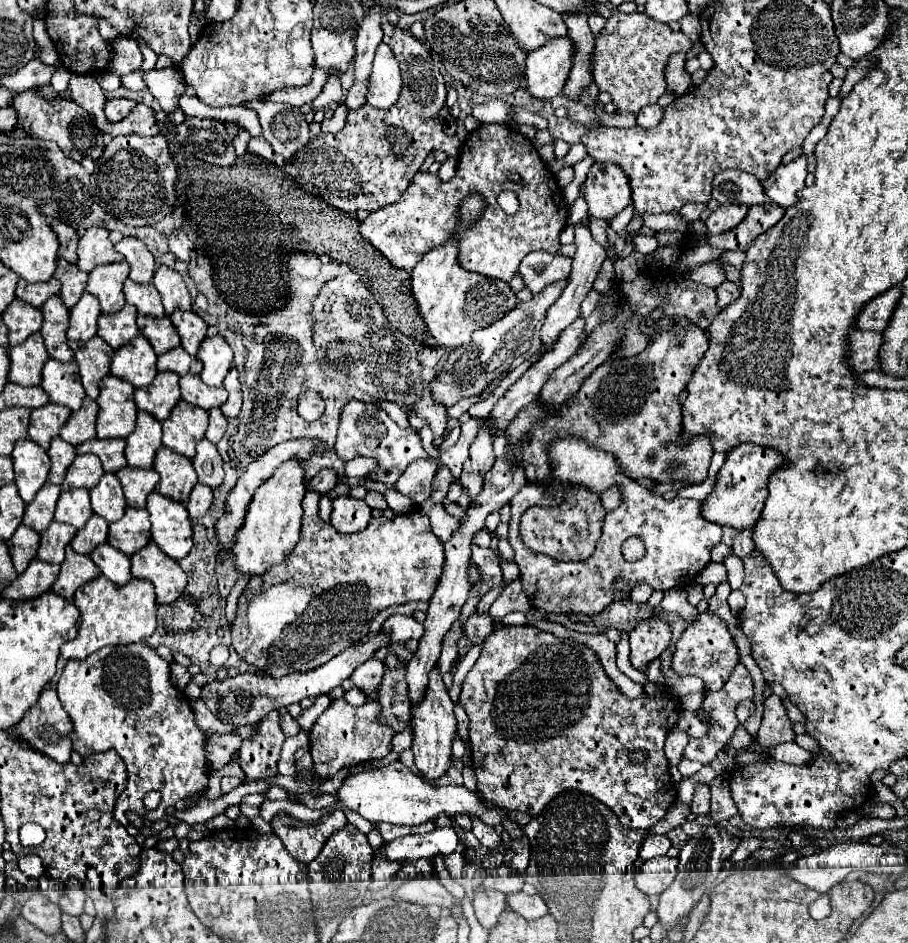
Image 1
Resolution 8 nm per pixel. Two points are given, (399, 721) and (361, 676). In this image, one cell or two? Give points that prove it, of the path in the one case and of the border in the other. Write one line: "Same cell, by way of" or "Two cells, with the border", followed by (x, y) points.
Two cells, with the border (377, 700), (378, 691), (381, 685), (381, 678), (383, 678), (384, 676), (385, 669)

